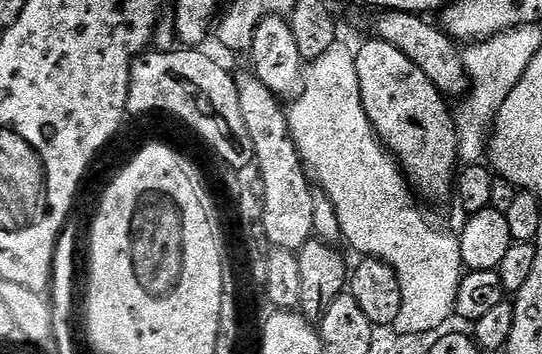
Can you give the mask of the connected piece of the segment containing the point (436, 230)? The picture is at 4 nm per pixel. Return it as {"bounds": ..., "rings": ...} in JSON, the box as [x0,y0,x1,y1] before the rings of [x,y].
{"bounds":[287,43,465,337],"rings":[[[343,43],[329,47],[325,55],[310,62],[303,88],[291,103],[287,109],[291,138],[295,140],[310,176],[317,182],[318,188],[325,191],[325,195],[337,209],[337,219],[341,219],[343,241],[351,244],[357,252],[363,253],[359,255],[364,258],[376,257],[379,261],[389,263],[397,271],[403,306],[395,320],[394,332],[399,332],[403,337],[419,337],[422,333],[434,334],[442,330],[446,326],[443,324],[449,319],[452,320],[459,280],[465,272],[459,238],[454,232],[446,233],[441,226],[431,222],[430,215],[419,206],[420,198],[409,184],[402,165],[385,148],[383,140],[377,136],[375,128],[369,123],[369,115],[365,115],[365,107],[361,103],[355,53],[347,50]]]}

